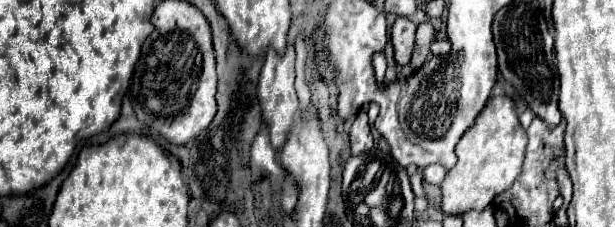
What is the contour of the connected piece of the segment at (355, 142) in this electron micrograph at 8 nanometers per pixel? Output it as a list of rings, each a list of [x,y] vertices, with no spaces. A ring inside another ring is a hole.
[[[358,113],[350,127],[350,147],[354,155],[366,153],[372,149],[372,135],[370,135],[370,125],[368,125],[368,115]]]

